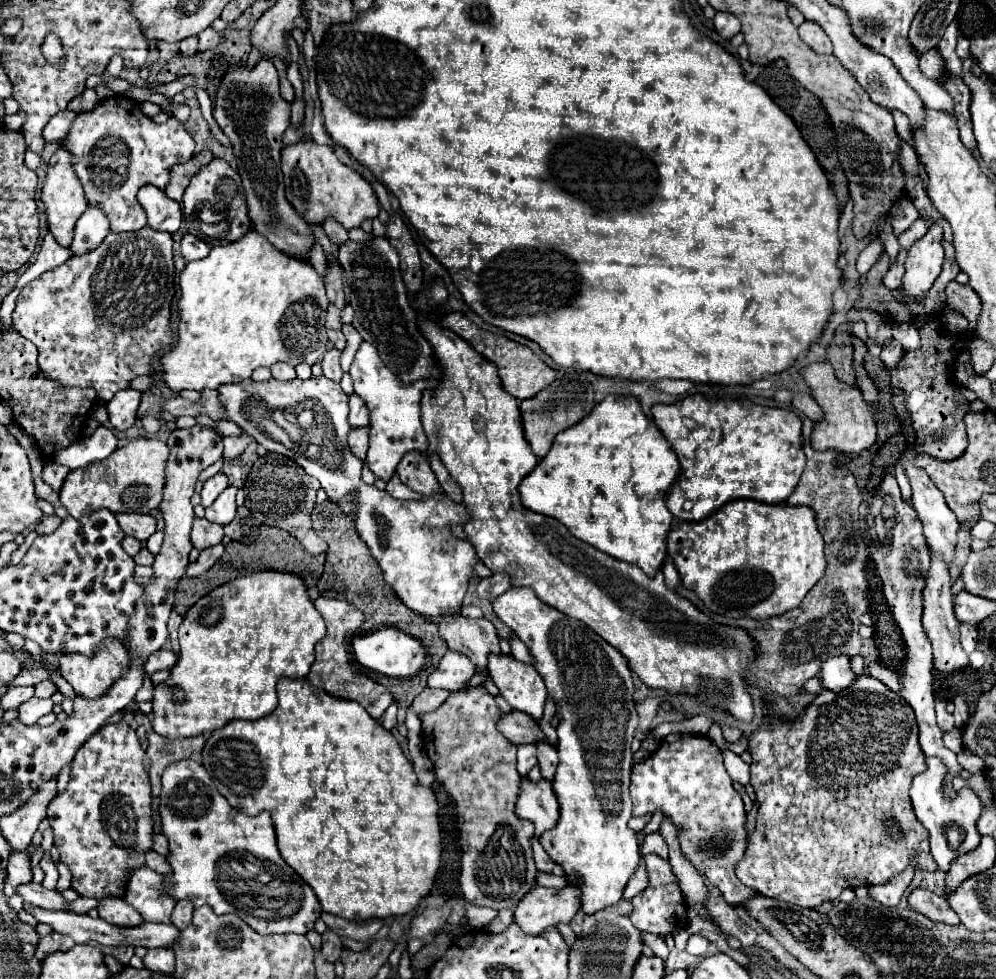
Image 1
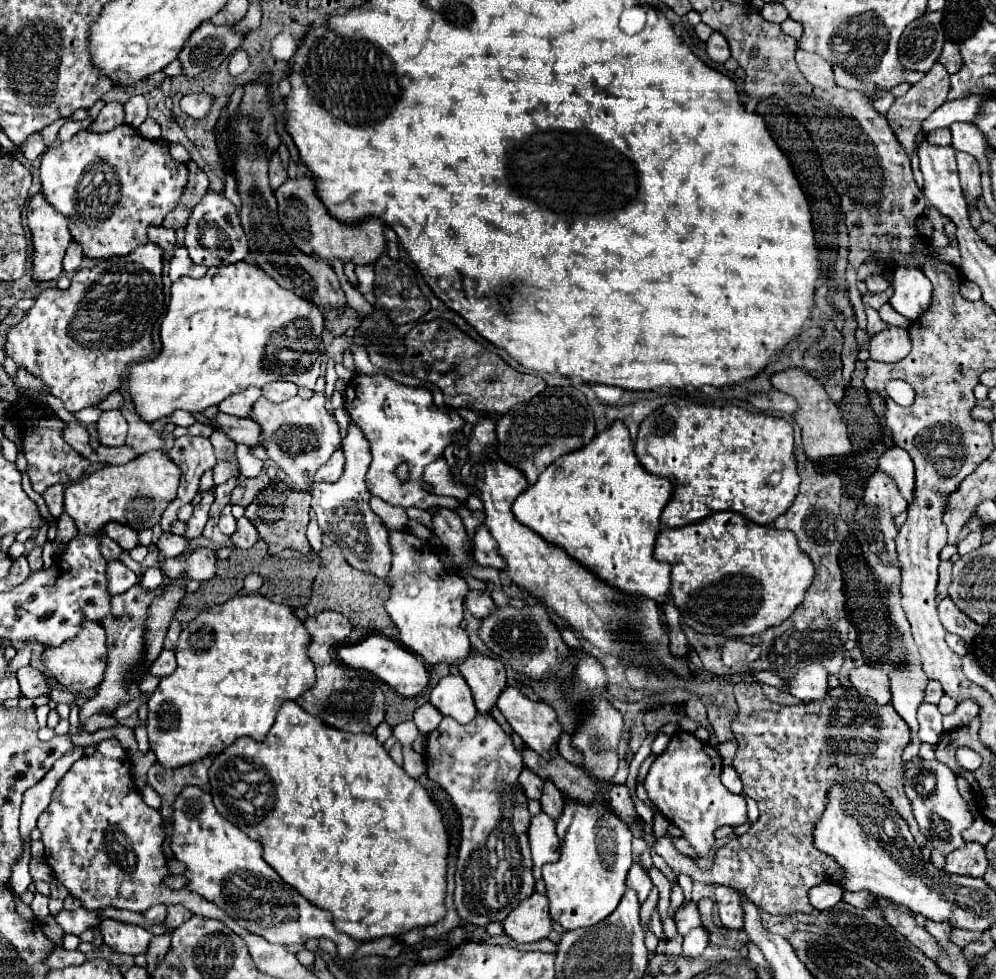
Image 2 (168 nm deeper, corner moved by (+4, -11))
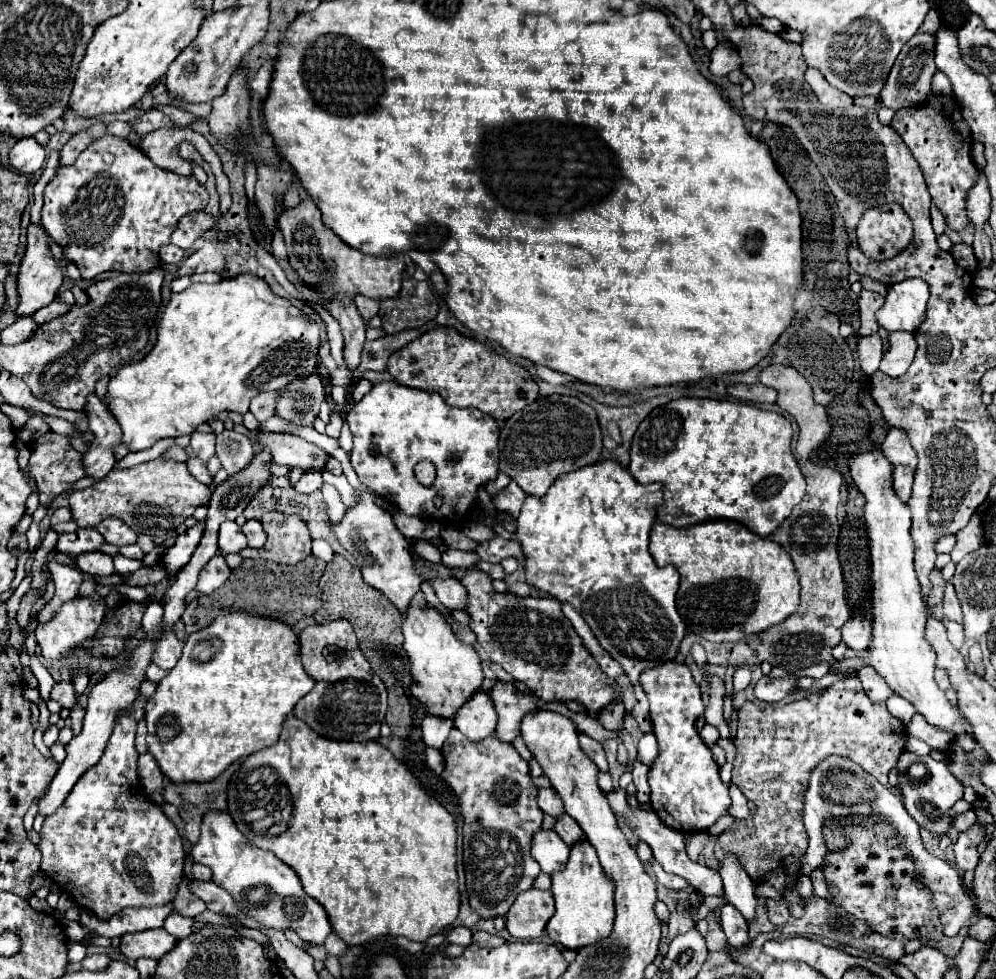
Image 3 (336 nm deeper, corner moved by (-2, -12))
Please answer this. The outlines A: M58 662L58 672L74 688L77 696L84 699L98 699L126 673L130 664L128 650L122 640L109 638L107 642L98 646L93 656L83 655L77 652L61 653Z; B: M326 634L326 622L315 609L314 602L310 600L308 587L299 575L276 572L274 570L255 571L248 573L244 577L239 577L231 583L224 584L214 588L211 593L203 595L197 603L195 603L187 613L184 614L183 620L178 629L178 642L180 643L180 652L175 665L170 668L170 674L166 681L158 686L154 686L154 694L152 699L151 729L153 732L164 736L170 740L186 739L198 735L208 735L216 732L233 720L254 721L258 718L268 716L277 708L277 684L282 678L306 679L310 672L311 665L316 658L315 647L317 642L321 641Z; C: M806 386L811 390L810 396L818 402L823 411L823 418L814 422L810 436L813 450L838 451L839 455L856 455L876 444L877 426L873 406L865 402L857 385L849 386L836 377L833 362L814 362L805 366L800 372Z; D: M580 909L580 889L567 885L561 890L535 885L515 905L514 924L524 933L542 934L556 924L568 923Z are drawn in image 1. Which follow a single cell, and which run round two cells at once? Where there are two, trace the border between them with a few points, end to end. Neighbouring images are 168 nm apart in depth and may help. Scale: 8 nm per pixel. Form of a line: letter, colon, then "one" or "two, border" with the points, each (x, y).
A: one
B: one
C: one
D: one

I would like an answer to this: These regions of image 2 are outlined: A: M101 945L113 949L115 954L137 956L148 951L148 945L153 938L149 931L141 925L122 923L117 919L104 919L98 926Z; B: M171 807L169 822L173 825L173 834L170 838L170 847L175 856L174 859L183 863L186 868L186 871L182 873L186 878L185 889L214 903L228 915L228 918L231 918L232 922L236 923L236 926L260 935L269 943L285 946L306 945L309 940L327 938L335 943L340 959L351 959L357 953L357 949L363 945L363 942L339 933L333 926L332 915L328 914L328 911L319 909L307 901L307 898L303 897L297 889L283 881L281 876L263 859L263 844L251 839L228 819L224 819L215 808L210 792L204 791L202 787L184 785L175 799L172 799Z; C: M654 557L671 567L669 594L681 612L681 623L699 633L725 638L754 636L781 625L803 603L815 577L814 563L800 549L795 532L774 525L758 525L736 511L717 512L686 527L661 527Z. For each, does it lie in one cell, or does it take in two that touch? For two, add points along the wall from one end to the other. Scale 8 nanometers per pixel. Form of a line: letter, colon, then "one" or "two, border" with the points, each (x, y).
A: one
B: one
C: one

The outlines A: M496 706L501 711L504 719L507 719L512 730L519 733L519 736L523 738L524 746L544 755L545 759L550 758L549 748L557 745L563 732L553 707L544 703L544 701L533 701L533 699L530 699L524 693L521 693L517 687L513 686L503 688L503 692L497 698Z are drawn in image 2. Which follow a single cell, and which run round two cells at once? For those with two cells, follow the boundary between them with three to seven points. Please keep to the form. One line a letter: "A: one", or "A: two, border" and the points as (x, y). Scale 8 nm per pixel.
A: one

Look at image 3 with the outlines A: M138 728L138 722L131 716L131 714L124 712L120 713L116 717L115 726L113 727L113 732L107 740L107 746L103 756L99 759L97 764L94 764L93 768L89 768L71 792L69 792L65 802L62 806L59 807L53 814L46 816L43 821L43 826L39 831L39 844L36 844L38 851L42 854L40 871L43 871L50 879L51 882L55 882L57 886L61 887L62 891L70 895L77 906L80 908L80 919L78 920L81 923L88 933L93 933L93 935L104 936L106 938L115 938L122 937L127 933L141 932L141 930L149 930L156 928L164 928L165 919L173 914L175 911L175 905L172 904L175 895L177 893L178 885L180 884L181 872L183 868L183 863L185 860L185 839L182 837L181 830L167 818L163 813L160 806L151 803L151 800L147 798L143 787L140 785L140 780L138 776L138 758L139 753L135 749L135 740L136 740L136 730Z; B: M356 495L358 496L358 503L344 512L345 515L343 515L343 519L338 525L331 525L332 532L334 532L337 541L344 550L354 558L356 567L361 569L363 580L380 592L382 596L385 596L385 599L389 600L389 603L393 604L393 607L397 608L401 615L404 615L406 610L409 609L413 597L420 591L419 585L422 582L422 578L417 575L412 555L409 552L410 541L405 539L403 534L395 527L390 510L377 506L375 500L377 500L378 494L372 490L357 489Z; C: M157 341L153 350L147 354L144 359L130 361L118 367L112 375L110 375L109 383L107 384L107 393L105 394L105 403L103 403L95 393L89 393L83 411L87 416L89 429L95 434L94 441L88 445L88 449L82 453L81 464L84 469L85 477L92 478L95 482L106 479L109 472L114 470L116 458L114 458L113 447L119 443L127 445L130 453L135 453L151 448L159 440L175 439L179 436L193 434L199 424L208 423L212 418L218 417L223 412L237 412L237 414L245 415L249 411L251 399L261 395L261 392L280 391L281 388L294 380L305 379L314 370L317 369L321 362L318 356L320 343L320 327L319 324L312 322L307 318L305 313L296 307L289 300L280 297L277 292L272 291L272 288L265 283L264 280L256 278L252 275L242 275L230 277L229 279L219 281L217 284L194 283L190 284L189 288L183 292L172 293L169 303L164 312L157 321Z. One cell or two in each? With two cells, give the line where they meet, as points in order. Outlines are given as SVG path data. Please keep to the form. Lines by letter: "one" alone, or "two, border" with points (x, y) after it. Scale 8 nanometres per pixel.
A: two, border (171, 903), (124, 907), (106, 920), (98, 918), (83, 908), (80, 909)
B: one
C: two, border (105, 403), (105, 408), (117, 422), (121, 433), (121, 441)

